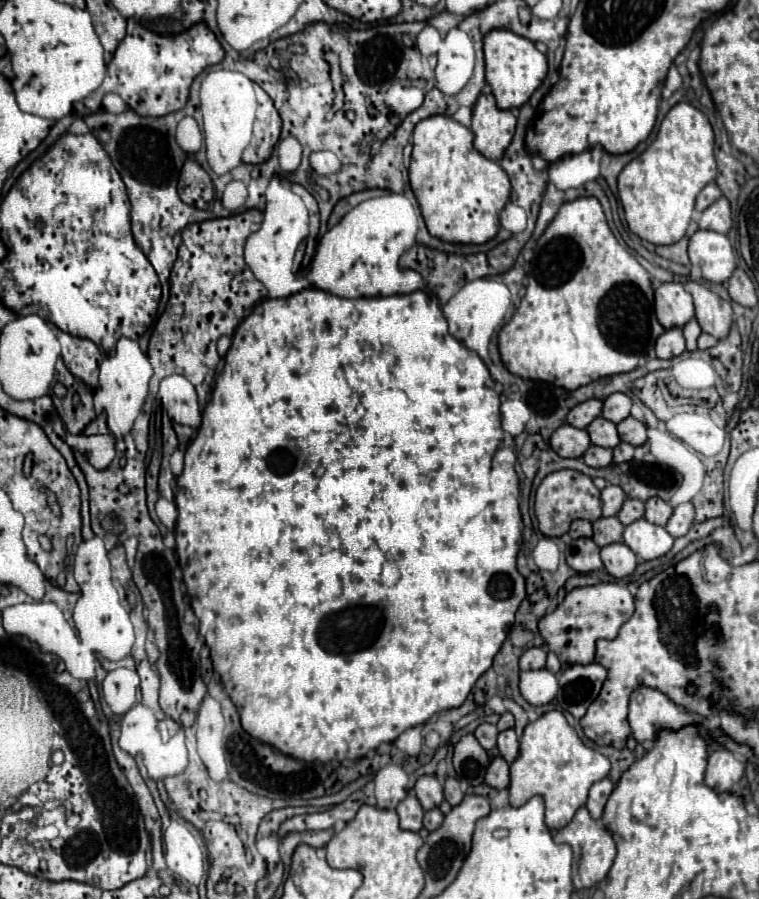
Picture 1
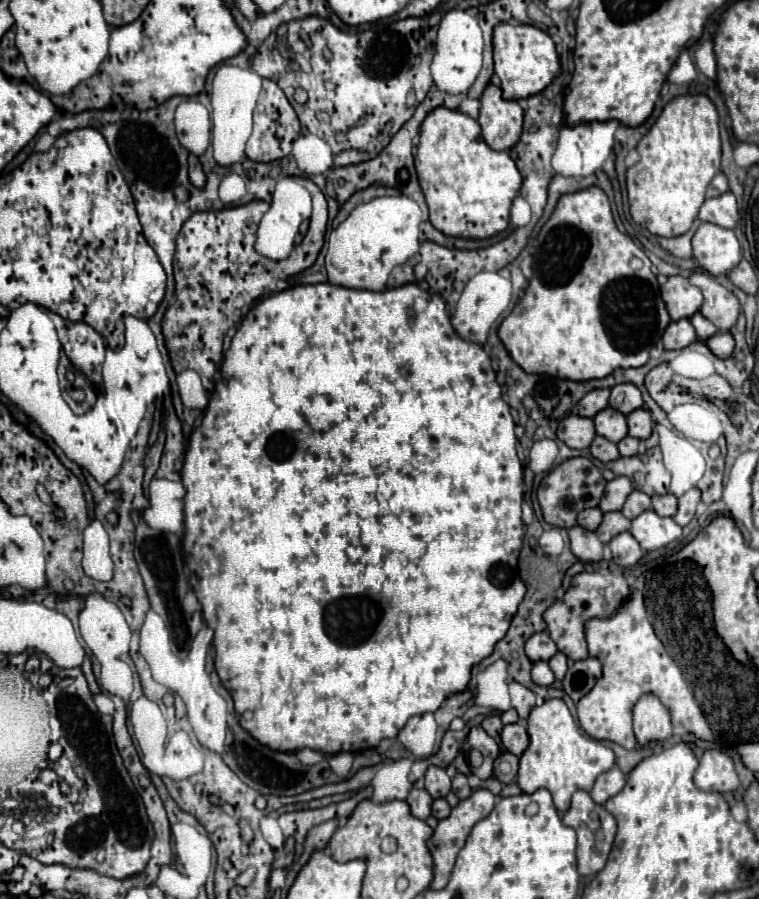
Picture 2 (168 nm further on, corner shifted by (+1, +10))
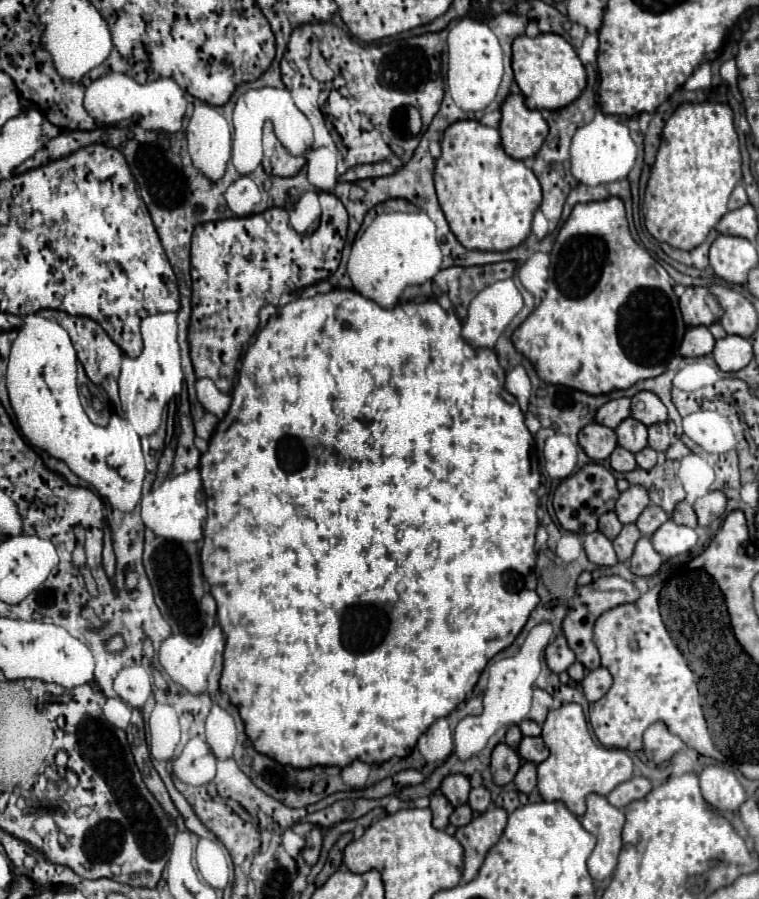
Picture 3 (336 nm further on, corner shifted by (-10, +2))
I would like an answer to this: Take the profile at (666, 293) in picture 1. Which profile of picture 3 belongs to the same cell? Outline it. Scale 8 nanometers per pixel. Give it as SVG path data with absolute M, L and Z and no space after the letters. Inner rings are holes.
M705 286L687 288L679 298L679 306L687 326L711 326L717 320L713 308L709 306L709 288Z

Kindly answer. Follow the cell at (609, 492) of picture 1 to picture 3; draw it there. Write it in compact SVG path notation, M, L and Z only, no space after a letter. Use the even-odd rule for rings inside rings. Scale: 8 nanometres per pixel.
M629 486L629 490L625 490L619 496L615 512L623 524L633 524L647 506L649 506L647 490L643 486Z

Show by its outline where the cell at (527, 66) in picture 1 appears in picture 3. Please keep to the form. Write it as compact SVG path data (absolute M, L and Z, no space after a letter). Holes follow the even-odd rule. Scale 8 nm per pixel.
M539 34L535 38L517 36L513 42L513 72L519 84L525 104L531 110L557 110L573 100L587 86L587 72L581 64L575 48L559 34Z

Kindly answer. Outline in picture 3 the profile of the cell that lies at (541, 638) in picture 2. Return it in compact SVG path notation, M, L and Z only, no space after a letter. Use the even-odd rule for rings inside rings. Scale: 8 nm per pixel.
M557 636L545 650L545 660L547 660L547 666L553 670L553 672L563 672L567 670L573 662L575 662L575 652L567 646L567 640L565 636Z

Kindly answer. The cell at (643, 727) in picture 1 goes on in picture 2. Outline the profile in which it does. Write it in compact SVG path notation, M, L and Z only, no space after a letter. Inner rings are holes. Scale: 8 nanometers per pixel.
M644 694L634 706L634 734L638 744L672 736L670 710L654 694Z

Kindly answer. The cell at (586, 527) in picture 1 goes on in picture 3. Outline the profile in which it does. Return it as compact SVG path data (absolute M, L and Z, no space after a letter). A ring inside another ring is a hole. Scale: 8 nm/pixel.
M607 512L607 514L603 514L603 518L599 518L599 530L601 530L609 540L613 540L613 538L621 532L621 528L623 528L623 524L619 522L619 518L617 518L615 512Z

